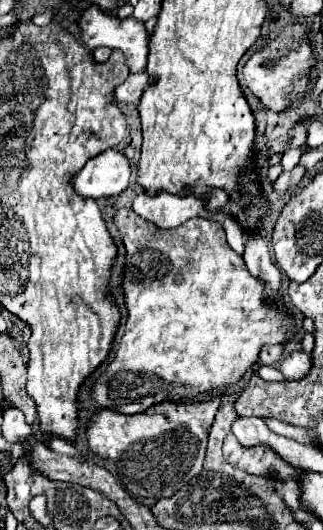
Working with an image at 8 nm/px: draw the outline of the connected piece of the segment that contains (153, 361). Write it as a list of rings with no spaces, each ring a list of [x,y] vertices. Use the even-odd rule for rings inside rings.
[[[119,210],[117,216],[115,216],[115,222],[119,226],[119,232],[123,236],[123,244],[125,244],[125,250],[127,250],[127,266],[125,266],[125,284],[123,284],[123,290],[125,290],[125,304],[127,304],[127,312],[129,312],[129,318],[127,318],[127,332],[123,334],[123,340],[121,340],[121,348],[117,350],[117,356],[113,358],[113,362],[110,362],[106,371],[98,378],[93,388],[93,398],[95,402],[99,402],[101,406],[107,406],[109,410],[115,410],[115,412],[121,412],[121,414],[139,414],[143,410],[147,410],[149,406],[153,404],[159,404],[159,402],[165,402],[165,400],[173,400],[173,402],[185,402],[185,400],[193,400],[205,392],[211,392],[211,390],[227,390],[231,384],[237,384],[243,374],[259,360],[259,352],[265,344],[287,344],[295,338],[297,334],[297,322],[295,322],[295,316],[283,306],[283,304],[267,304],[265,302],[265,290],[263,290],[263,280],[261,278],[255,278],[243,258],[239,254],[235,254],[227,240],[225,240],[225,230],[221,228],[219,222],[213,222],[213,220],[205,220],[205,218],[191,218],[187,222],[183,222],[181,226],[173,228],[173,230],[161,230],[157,228],[155,224],[147,222],[145,218],[141,218],[139,214],[135,214],[133,210]]]

